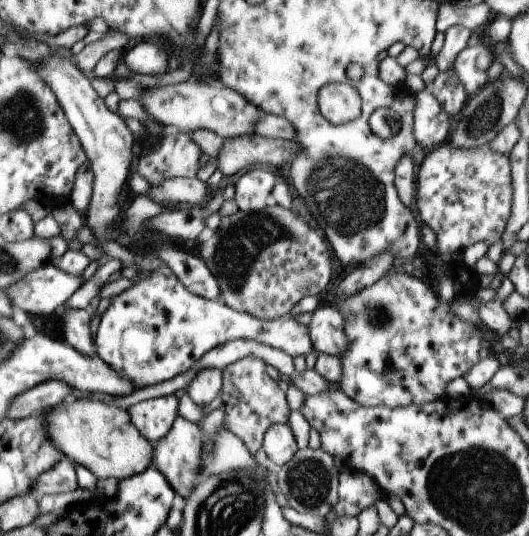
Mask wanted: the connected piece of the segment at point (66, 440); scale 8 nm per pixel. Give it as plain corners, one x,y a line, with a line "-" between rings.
73,398
44,412
47,435
76,464
86,466
97,478
116,477
119,481
139,475
153,462
154,444
135,426
127,410
104,400

